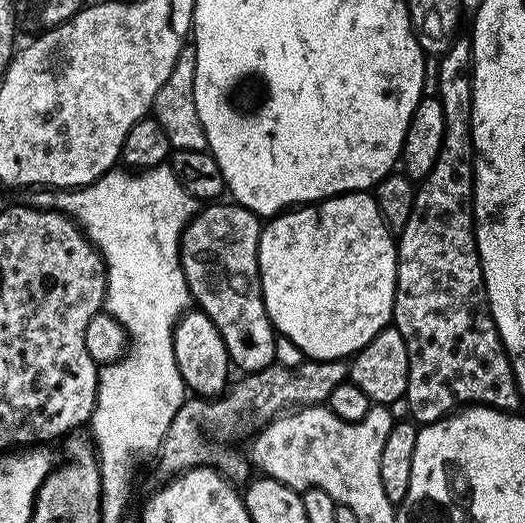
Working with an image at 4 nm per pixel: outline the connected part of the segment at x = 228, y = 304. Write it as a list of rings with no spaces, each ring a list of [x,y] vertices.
[[[210,203],[199,208],[193,219],[186,224],[186,230],[182,233],[182,270],[193,304],[206,313],[212,323],[216,323],[216,331],[220,331],[220,339],[224,339],[231,366],[235,370],[242,369],[243,374],[255,373],[275,364],[276,330],[264,307],[262,284],[258,274],[258,244],[263,222],[258,214],[250,209],[243,209],[237,203],[222,204]]]

